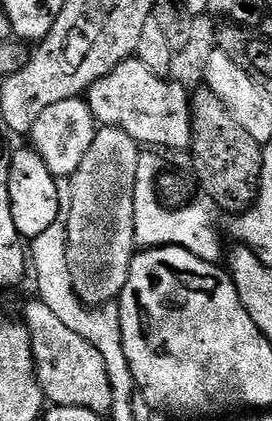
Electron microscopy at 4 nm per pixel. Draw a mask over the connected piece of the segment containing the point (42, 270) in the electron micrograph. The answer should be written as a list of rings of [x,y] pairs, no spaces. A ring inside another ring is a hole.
[[[57,223],[34,238],[31,243],[31,259],[34,272],[35,269],[37,271],[40,300],[43,300],[46,306],[58,315],[65,327],[76,331],[91,344],[99,347],[99,353],[106,359],[107,367],[112,371],[111,385],[115,389],[116,398],[121,401],[123,399],[130,400],[134,396],[137,386],[124,349],[123,324],[120,319],[119,306],[112,303],[88,309],[84,305],[77,292],[77,281],[69,258],[66,226]]]

